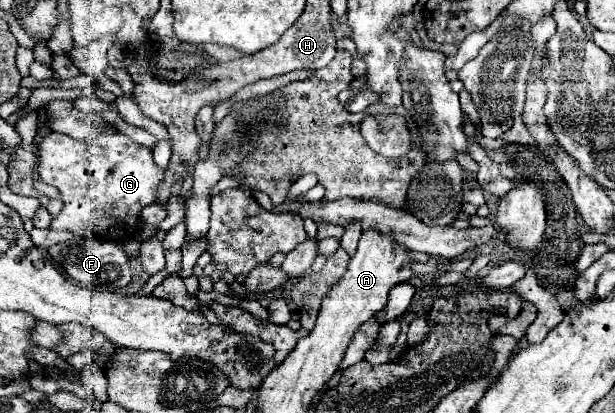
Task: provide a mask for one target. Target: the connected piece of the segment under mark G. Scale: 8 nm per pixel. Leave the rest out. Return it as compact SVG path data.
M49 132L39 142L37 176L59 190L63 208L51 218L49 230L65 230L83 238L123 242L141 228L139 212L157 202L157 188L165 172L153 162L153 152L125 134L99 136L95 142L75 140L61 132Z

